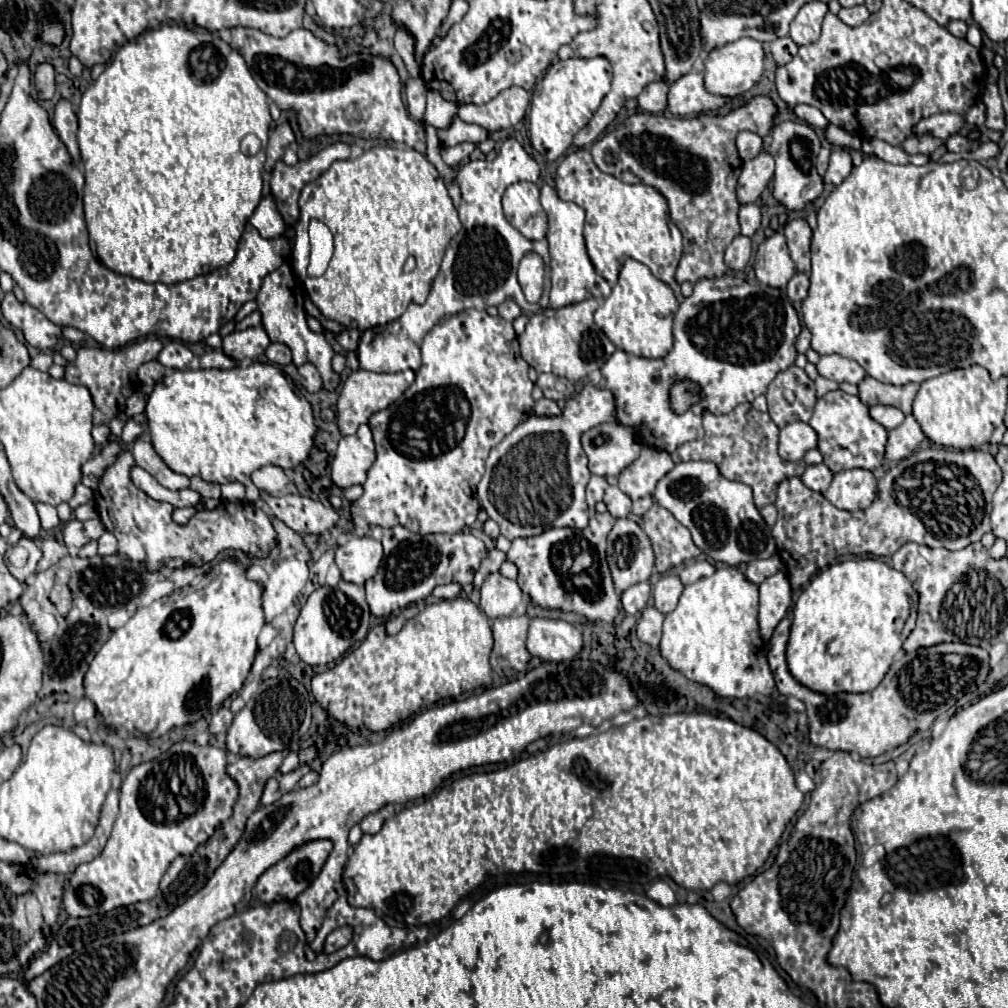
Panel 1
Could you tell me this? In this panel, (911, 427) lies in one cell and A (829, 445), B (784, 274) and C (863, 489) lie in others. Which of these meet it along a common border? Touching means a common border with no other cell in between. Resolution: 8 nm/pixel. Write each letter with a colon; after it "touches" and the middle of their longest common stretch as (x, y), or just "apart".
A: touches (885, 446)
B: apart
C: apart

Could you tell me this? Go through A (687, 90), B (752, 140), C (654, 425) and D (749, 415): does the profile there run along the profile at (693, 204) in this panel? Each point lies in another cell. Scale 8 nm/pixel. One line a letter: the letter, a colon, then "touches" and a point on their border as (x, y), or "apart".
A: touches (690, 116)
B: touches (737, 136)
C: touches (710, 278)
D: apart

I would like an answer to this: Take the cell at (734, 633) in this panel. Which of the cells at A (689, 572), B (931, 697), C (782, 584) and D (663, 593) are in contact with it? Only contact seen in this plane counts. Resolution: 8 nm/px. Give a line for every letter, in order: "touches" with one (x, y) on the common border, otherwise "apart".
A: touches (703, 577)
B: touches (771, 671)
C: touches (758, 616)
D: touches (677, 602)

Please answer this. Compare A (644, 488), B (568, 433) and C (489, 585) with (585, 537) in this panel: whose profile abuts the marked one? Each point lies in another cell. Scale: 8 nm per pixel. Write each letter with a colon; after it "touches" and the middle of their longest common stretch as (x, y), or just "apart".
A: apart
B: touches (555, 526)
C: touches (520, 587)

